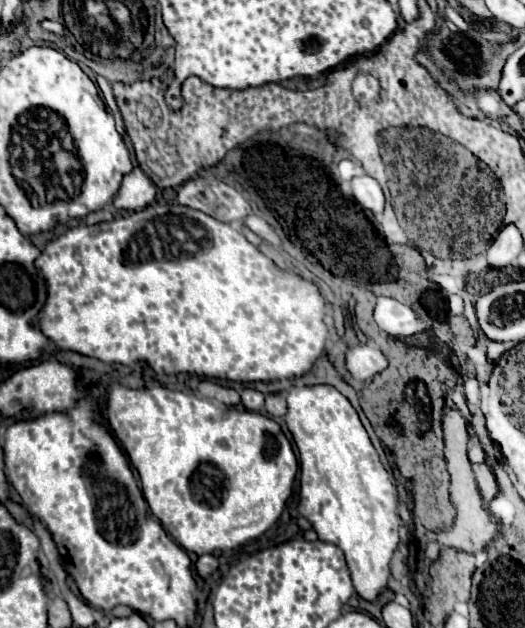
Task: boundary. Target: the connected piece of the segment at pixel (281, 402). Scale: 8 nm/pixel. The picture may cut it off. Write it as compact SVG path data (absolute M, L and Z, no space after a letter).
M279 394L267 396L267 400L265 400L265 410L267 410L273 418L275 418L275 416L285 416L285 412L287 412L285 398L279 396Z

